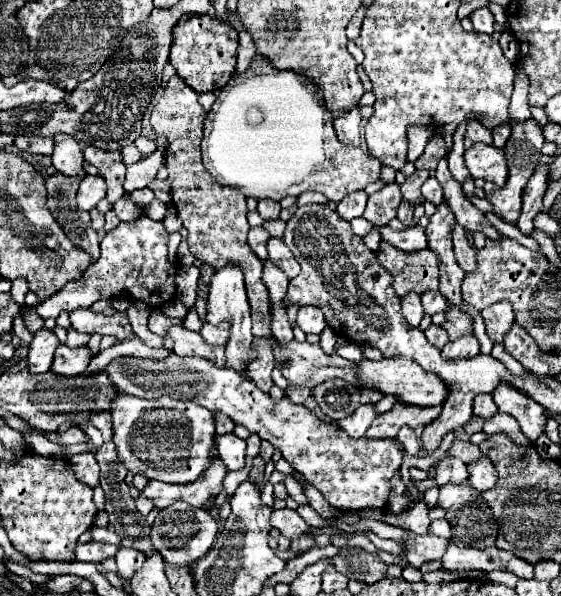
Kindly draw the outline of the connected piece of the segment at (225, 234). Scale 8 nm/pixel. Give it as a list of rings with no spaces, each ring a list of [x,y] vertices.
[[[174,76],[166,86],[164,96],[154,106],[150,118],[156,134],[164,134],[168,138],[166,168],[170,172],[168,180],[172,186],[172,202],[178,210],[180,220],[184,222],[184,228],[188,230],[188,246],[196,258],[208,262],[214,270],[228,262],[240,264],[246,276],[246,290],[252,309],[252,334],[258,338],[270,338],[270,302],[268,288],[262,282],[262,260],[250,250],[246,242],[246,234],[250,230],[246,220],[246,196],[242,192],[236,192],[234,188],[216,184],[216,180],[212,180],[210,172],[204,168],[200,156],[204,118],[206,110],[200,106],[198,94],[192,92],[192,88],[186,88],[180,76]]]

